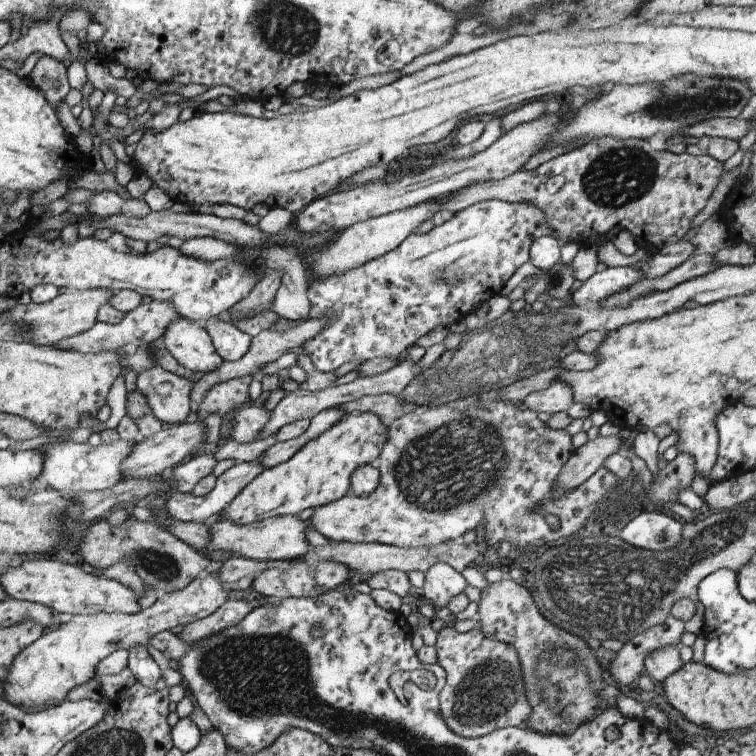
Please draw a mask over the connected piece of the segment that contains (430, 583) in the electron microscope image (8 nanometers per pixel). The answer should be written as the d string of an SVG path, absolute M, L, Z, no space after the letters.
M440 560L425 572L423 597L428 598L429 603L436 609L446 607L451 598L467 592L468 589L468 581L462 573Z

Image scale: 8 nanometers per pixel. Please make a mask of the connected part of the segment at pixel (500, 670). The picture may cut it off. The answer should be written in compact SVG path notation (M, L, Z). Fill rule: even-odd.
M447 626L437 632L434 647L437 652L437 663L444 667L447 676L445 687L439 692L441 715L454 734L475 739L496 729L524 726L524 722L533 713L533 708L527 699L523 668L513 644L487 637L479 627L466 633L458 633L454 627Z

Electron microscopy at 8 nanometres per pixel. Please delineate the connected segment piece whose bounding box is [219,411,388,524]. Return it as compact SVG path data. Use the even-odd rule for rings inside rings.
M361 411L360 414L346 413L336 424L322 431L316 438L298 449L286 462L264 469L250 481L236 498L220 513L219 519L228 519L236 524L252 524L268 517L282 515L296 516L306 508L316 508L342 498L351 488L350 477L354 469L370 465L380 456L387 439L388 426L373 412Z

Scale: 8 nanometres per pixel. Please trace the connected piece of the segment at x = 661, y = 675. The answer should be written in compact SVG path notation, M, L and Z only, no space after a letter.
M676 643L652 649L645 656L643 670L646 670L652 679L663 682L673 672L680 670L683 665L680 657L682 646L682 644Z

